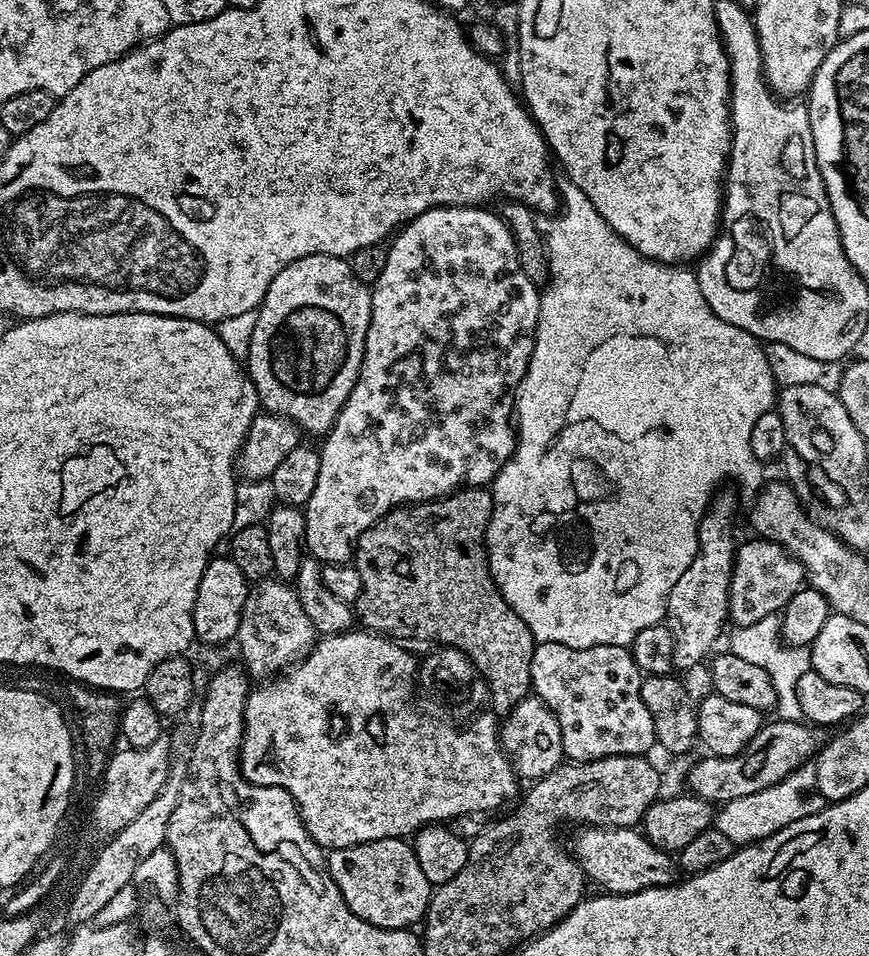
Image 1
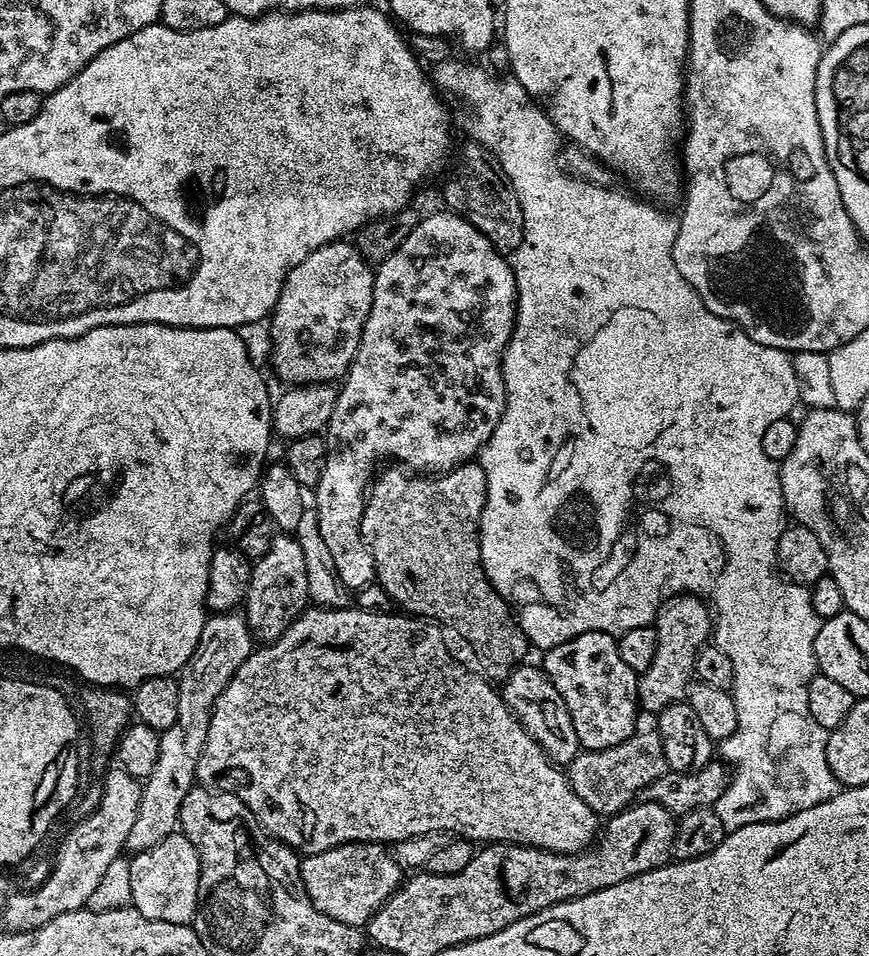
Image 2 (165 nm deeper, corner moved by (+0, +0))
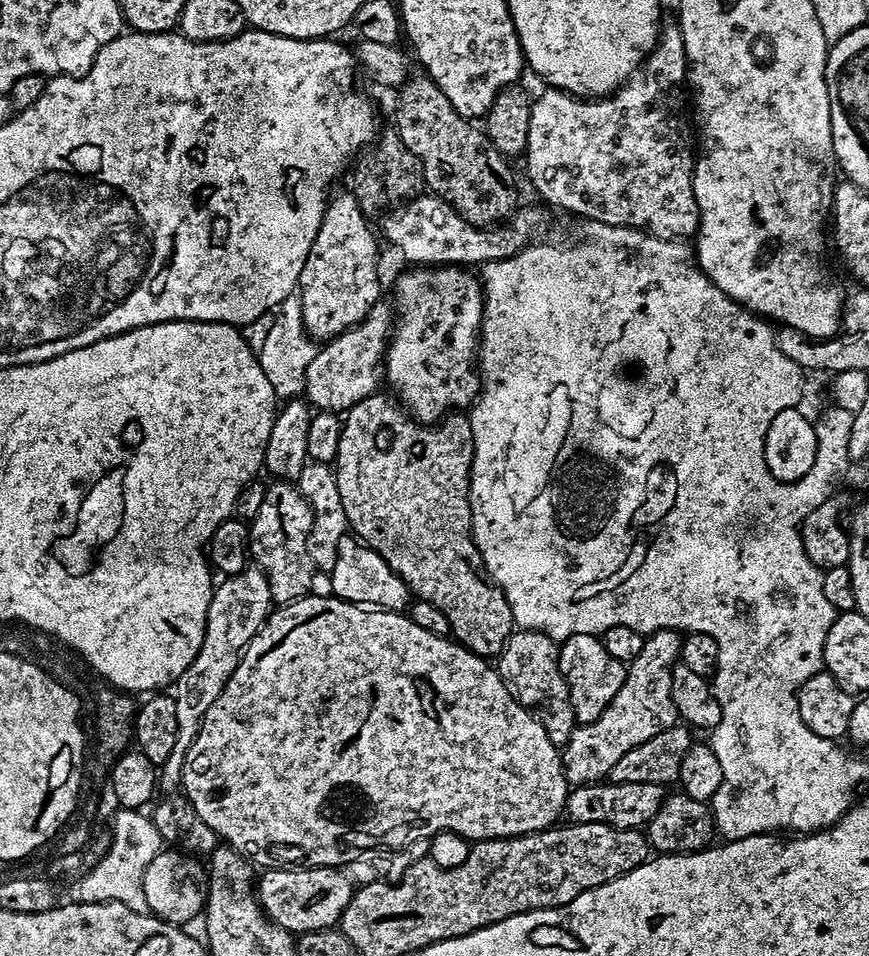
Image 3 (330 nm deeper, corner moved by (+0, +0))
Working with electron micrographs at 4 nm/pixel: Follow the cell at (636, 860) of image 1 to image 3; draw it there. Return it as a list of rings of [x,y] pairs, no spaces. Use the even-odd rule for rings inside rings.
[[[309,594],[302,597],[301,600],[292,600],[290,603],[279,605],[275,610],[269,612],[262,622],[262,626],[254,634],[252,641],[244,647],[238,666],[231,678],[226,682],[222,694],[218,694],[214,706],[210,706],[210,710],[206,710],[206,714],[200,723],[198,734],[184,755],[183,795],[188,797],[188,801],[192,803],[194,810],[198,810],[198,815],[202,817],[202,822],[206,822],[206,826],[210,826],[210,830],[214,830],[216,837],[223,841],[227,847],[239,852],[241,856],[246,857],[253,865],[259,866],[261,864],[261,869],[264,870],[269,868],[291,868],[293,866],[319,868],[331,865],[335,861],[332,859],[336,856],[336,844],[345,844],[346,847],[352,848],[351,850],[359,850],[361,848],[390,848],[395,850],[415,840],[428,840],[435,836],[437,832],[457,832],[459,836],[464,837],[469,842],[494,839],[505,840],[507,836],[528,836],[531,832],[543,832],[544,829],[553,827],[559,821],[556,820],[559,816],[563,817],[565,815],[570,785],[567,778],[564,777],[561,749],[554,742],[550,742],[550,738],[546,738],[546,730],[542,730],[540,723],[518,703],[515,696],[512,695],[512,689],[500,677],[499,671],[493,665],[492,668],[488,665],[491,663],[485,657],[476,655],[476,653],[471,652],[469,648],[465,648],[463,644],[455,639],[448,636],[430,634],[430,630],[422,630],[422,626],[418,626],[418,622],[414,622],[403,611],[381,610],[371,606],[351,604],[349,600],[339,600],[339,598],[331,594],[325,594],[325,596],[316,595]]]

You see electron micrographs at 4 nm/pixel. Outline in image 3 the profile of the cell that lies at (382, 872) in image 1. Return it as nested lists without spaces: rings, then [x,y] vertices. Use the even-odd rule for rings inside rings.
[[[336,866],[269,868],[263,875],[258,880],[261,909],[275,924],[293,934],[339,925],[340,915],[346,910],[354,891],[347,871],[340,869],[339,872]]]

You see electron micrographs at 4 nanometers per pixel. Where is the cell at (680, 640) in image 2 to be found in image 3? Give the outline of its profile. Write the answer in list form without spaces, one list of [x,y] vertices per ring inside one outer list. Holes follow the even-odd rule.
[[[662,628],[651,633],[645,639],[638,658],[634,658],[632,663],[627,665],[622,690],[614,694],[610,706],[606,706],[606,710],[602,710],[602,714],[594,718],[594,722],[581,724],[572,731],[570,738],[562,746],[564,777],[569,785],[595,784],[603,781],[608,772],[614,770],[614,765],[620,761],[622,754],[634,750],[634,746],[642,746],[642,742],[650,742],[650,738],[654,738],[654,734],[662,734],[662,730],[677,727],[678,717],[672,697],[672,667],[680,659],[681,639],[681,633],[675,628]]]

